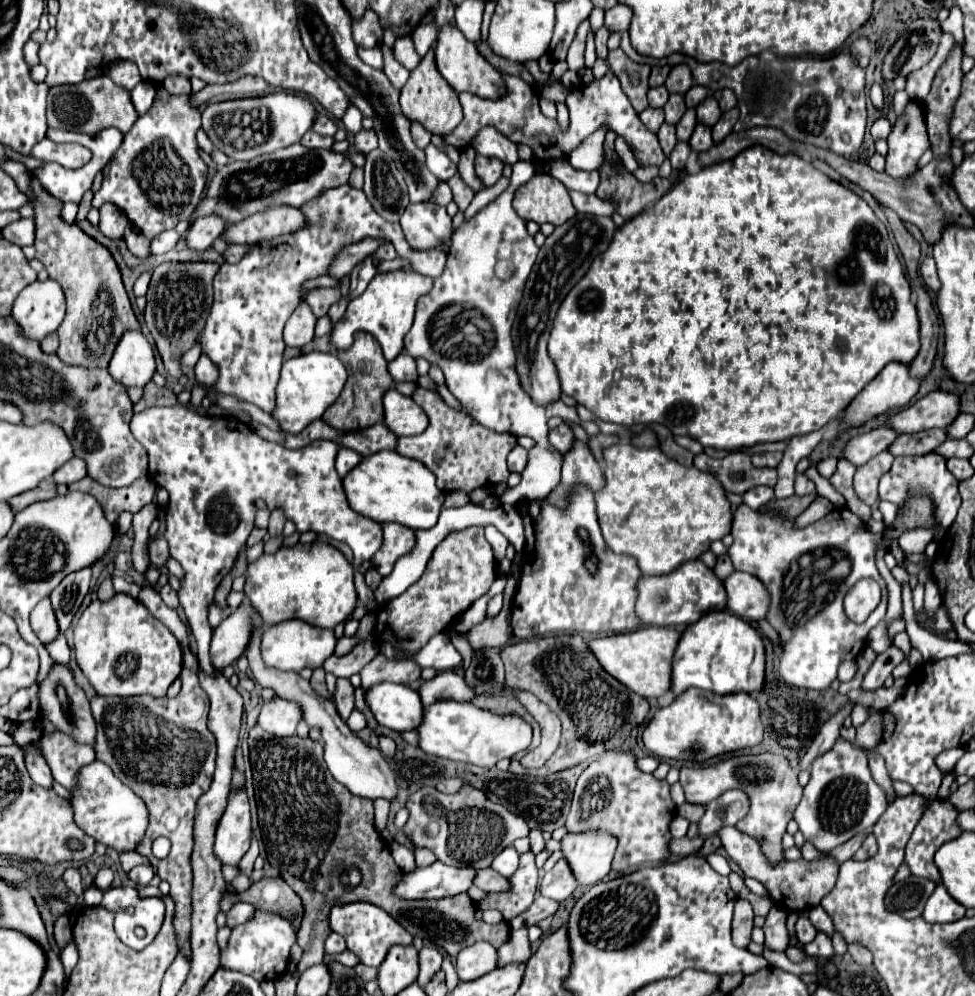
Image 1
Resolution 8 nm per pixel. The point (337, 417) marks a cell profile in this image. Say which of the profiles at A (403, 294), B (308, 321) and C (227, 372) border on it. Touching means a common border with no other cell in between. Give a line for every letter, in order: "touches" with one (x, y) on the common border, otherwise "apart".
A: touches (369, 336)
B: apart
C: apart

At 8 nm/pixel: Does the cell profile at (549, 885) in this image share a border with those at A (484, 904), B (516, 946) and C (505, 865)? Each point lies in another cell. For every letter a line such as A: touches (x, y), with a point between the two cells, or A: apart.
A: touches (538, 885)
B: apart
C: apart

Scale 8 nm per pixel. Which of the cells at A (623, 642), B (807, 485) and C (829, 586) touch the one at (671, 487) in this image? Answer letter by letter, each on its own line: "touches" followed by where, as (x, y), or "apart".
A: apart
B: apart
C: touches (731, 524)

